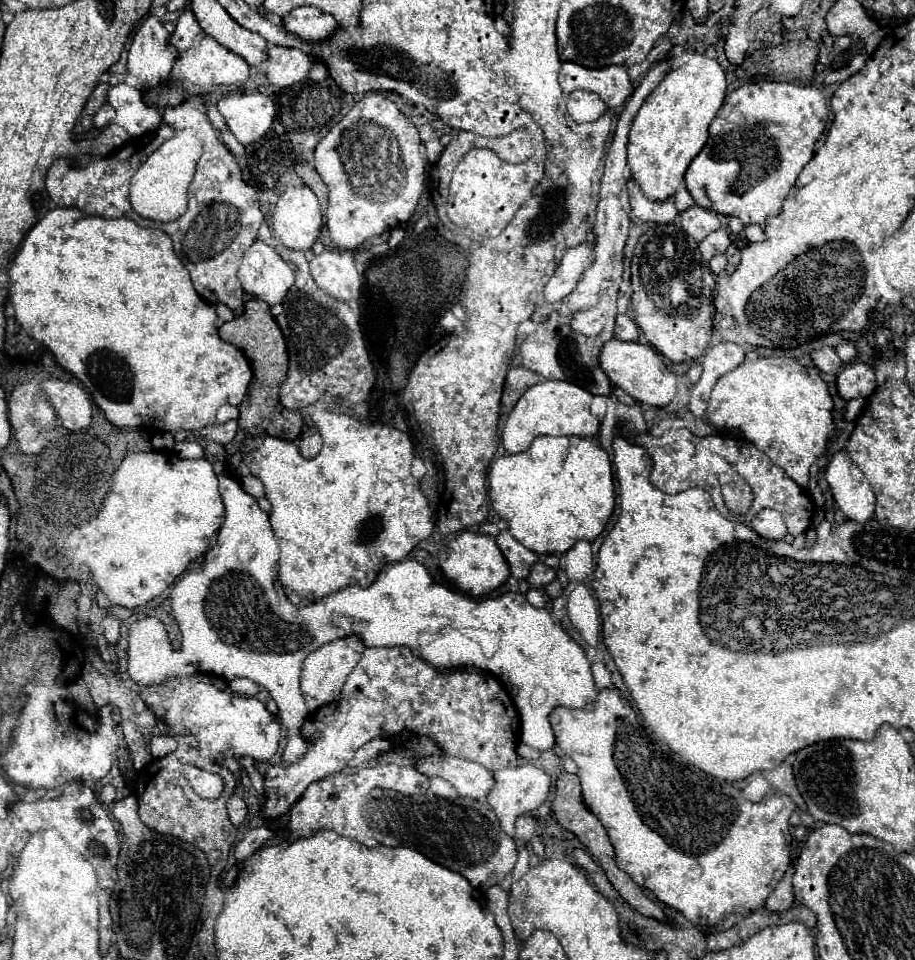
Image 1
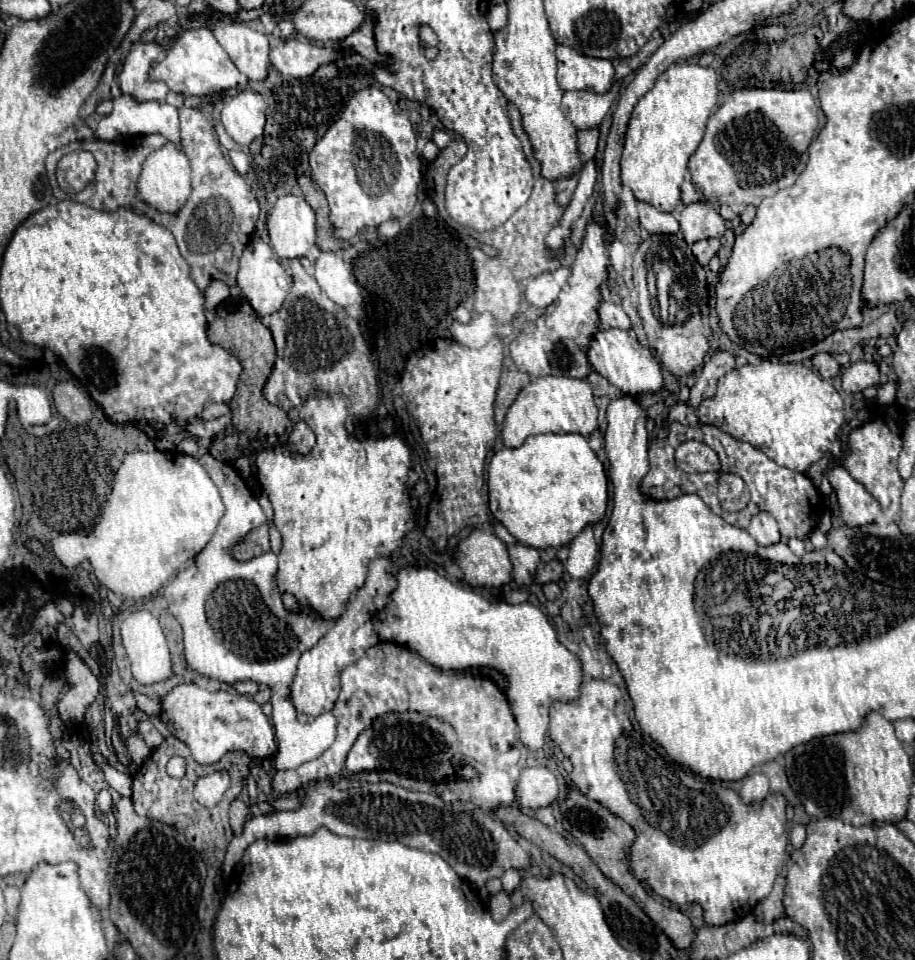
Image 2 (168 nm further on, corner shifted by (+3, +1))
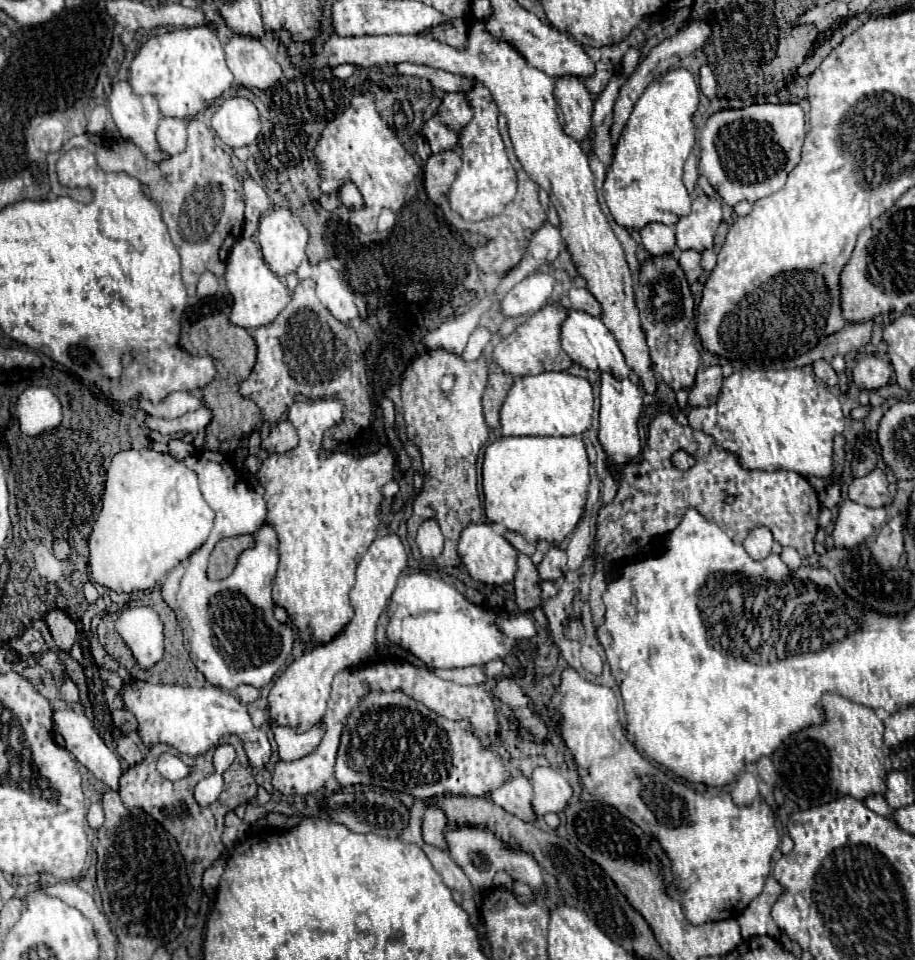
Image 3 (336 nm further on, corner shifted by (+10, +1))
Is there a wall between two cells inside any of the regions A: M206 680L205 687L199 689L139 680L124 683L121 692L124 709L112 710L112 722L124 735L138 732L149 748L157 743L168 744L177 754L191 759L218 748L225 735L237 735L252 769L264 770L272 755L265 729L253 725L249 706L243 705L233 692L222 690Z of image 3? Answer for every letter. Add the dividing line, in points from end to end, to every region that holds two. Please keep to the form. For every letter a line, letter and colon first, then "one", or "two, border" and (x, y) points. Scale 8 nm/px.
A: two, border (124, 709), (128, 709), (138, 721), (138, 731)

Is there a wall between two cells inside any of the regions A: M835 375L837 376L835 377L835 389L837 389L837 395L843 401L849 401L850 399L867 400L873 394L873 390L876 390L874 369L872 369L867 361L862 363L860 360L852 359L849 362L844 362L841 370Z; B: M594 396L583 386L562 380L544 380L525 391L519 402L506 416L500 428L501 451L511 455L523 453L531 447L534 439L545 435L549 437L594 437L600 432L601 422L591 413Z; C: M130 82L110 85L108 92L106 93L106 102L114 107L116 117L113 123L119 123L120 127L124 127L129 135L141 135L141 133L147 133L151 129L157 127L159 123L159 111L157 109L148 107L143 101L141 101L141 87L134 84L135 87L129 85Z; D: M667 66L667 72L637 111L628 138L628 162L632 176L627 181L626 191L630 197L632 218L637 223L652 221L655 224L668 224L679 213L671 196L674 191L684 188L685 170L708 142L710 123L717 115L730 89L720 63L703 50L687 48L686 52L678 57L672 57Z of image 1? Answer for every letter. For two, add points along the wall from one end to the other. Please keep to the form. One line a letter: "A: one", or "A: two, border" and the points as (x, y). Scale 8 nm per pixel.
A: one
B: one
C: one
D: two, border (631, 176), (640, 186), (640, 189), (650, 198), (670, 198)

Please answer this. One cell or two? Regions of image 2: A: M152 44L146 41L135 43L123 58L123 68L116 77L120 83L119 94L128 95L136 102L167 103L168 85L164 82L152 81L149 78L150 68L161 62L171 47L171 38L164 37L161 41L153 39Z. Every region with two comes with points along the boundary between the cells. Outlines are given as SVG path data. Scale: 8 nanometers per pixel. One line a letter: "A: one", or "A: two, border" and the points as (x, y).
A: one

